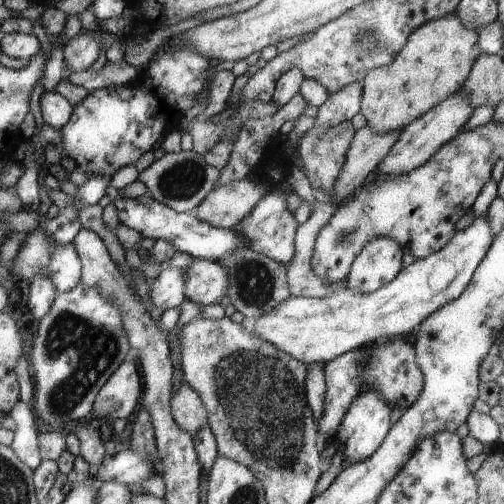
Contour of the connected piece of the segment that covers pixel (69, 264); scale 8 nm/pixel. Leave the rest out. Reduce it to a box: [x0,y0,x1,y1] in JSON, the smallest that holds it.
[10,228,84,293]

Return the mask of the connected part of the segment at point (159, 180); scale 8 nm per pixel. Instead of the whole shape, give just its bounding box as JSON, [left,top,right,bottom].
[139,151,220,213]

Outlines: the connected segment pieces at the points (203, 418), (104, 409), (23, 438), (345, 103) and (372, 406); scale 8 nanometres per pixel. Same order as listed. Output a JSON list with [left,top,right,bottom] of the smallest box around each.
[[172,383,208,435],[94,361,143,418],[8,402,43,468],[316,82,362,126],[341,390,394,465]]

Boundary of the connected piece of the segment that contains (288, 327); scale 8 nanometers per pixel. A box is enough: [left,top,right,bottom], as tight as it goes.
[253,214,494,366]

